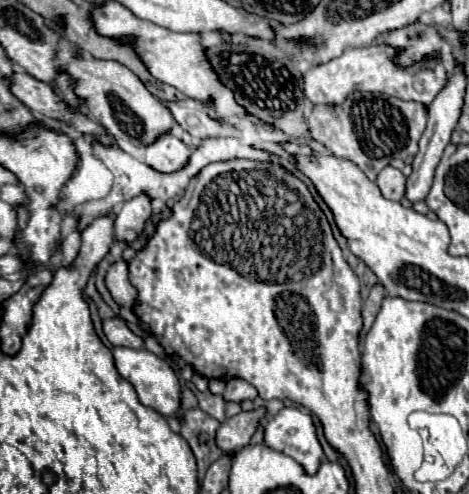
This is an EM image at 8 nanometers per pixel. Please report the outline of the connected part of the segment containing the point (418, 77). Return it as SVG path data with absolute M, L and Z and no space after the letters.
M367 45L359 49L345 49L345 53L325 65L313 65L305 75L305 95L311 103L343 103L345 97L355 91L371 91L399 97L403 101L419 101L429 105L435 95L445 87L447 73L443 61L417 61L415 67L401 69L393 63L395 49L391 45Z

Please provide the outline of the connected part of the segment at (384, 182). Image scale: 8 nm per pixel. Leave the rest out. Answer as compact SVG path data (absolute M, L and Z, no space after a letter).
M387 165L379 175L377 175L377 187L381 189L381 195L391 201L401 201L405 195L405 175Z

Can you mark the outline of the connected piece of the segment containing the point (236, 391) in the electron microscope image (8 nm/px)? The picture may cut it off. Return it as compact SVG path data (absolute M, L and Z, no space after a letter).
M229 379L223 397L225 397L225 401L237 401L237 403L241 403L245 399L255 399L257 397L257 389L253 389L253 385L249 385L247 381Z

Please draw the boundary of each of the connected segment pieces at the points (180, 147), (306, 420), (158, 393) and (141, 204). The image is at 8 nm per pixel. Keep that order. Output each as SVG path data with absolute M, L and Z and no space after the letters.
M171 133L159 137L153 145L133 148L130 151L130 155L157 169L159 173L175 173L177 169L183 169L191 153L189 147Z
M283 407L265 423L263 443L293 457L309 475L317 473L323 461L323 449L317 441L313 419L297 407Z
M113 347L113 357L117 363L117 371L135 387L137 397L143 405L155 409L163 417L181 419L181 413L179 413L181 385L179 385L177 373L165 359L149 353L147 349L129 349L129 347Z
M139 195L119 207L115 213L115 239L133 243L145 229L145 221L151 217L151 199Z

